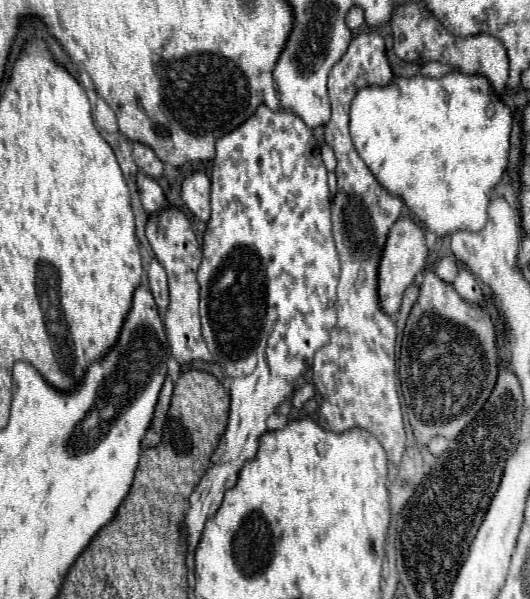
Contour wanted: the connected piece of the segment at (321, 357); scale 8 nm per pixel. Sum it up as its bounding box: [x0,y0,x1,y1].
[312,32,406,464]

